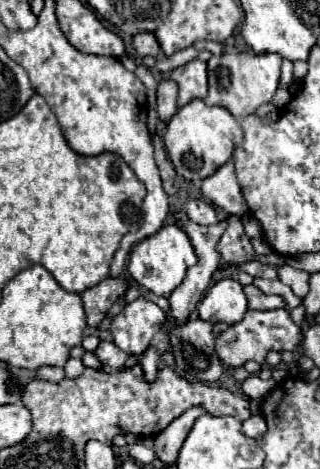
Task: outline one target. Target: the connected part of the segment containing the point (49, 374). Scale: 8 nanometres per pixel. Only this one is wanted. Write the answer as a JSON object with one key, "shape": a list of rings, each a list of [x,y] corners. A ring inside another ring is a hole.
{"shape":[[[41,366],[37,370],[37,378],[49,380],[49,382],[59,382],[65,378],[65,370],[63,368],[55,368],[55,366]]]}

